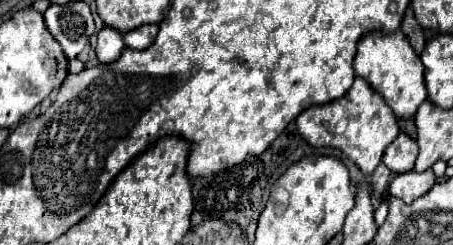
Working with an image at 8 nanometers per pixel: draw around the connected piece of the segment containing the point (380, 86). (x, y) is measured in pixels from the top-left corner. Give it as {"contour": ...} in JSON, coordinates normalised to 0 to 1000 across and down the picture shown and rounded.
{"contour":[[[887,122],[874,131],[808,131],[790,171],[790,212],[781,237],[781,286],[790,310],[812,327],[812,343],[848,392],[857,433],[870,449],[879,482],[909,482],[918,441],[940,408],[940,343],[936,343],[936,269],[927,229],[914,212]]]}

